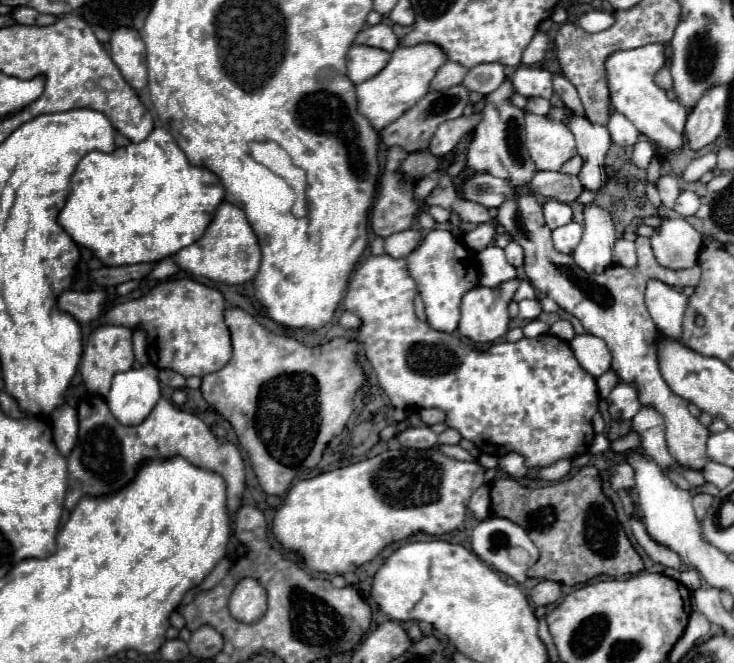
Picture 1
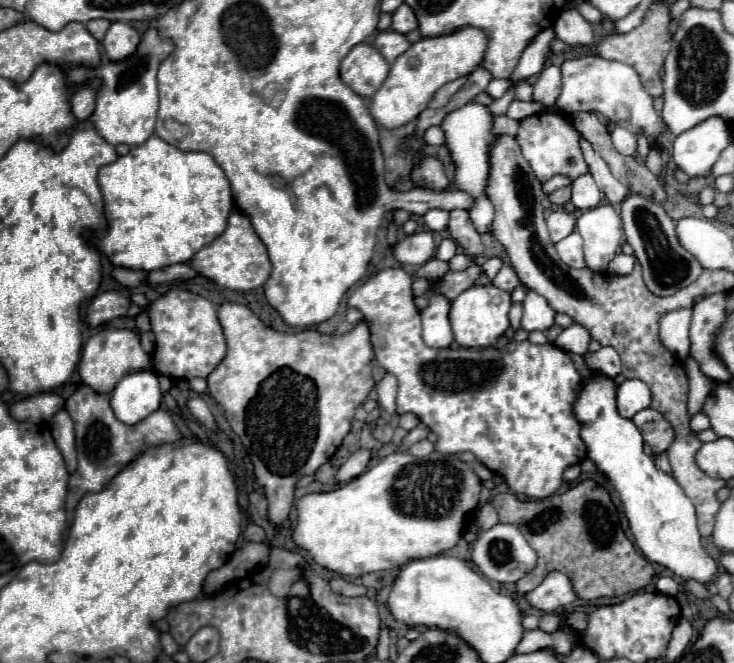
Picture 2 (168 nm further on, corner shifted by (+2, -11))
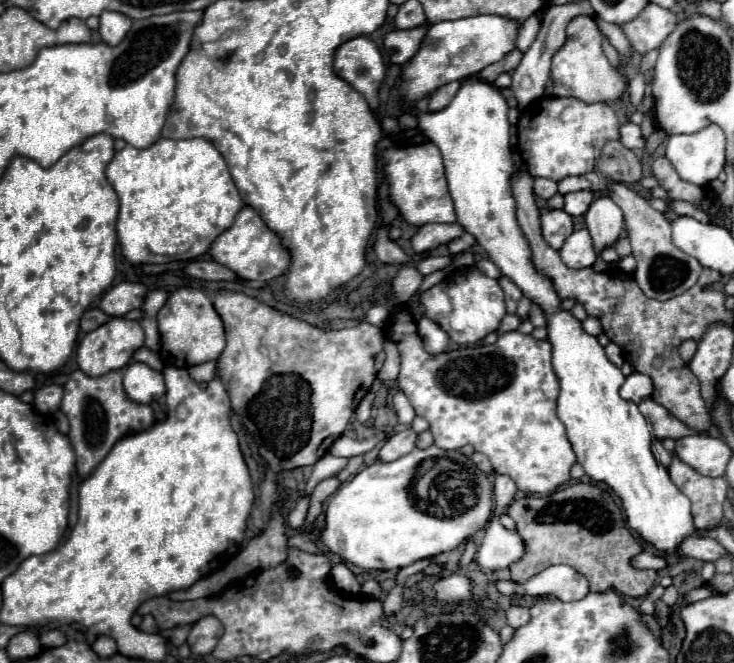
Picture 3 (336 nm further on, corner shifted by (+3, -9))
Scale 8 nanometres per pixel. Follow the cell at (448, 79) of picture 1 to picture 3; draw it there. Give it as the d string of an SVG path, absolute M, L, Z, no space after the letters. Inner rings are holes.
M453 81L453 83L447 83L441 89L437 89L431 95L429 111L441 111L441 109L445 109L445 105L449 105L449 101L455 97L455 93L457 93L459 87L461 87L461 81Z

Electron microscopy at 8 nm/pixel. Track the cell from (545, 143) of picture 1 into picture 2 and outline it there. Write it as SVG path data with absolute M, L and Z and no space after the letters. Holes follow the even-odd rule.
M540 113L522 119L516 135L520 147L526 149L526 159L530 161L530 167L540 183L546 183L546 179L554 175L568 175L570 179L576 179L588 171L588 165L578 145L578 137L580 133L572 127L572 123L556 113Z

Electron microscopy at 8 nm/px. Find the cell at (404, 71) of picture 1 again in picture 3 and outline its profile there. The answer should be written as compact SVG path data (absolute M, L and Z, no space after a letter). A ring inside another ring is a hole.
M475 15L431 25L425 41L421 43L421 49L403 69L401 93L405 95L405 101L417 101L445 83L463 81L471 75L477 75L487 65L501 61L515 49L519 29L521 21L501 15Z

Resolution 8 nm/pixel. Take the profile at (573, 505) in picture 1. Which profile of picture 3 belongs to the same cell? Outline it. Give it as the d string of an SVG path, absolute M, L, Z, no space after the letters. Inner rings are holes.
M575 483L575 485L567 485L547 497L525 497L525 499L517 499L509 505L507 515L515 521L517 525L517 533L523 539L525 545L525 557L521 557L521 561L515 561L513 565L509 565L511 571L511 579L515 583L525 583L529 577L541 573L543 569L551 567L551 565L569 565L575 571L579 571L581 575L587 577L591 591L607 591L607 589L615 589L627 597L645 597L649 593L649 589L655 585L657 581L657 571L637 571L629 565L629 559L637 553L643 551L641 543L631 535L625 515L623 511L615 505L615 501L611 499L611 495L601 489L595 483Z

